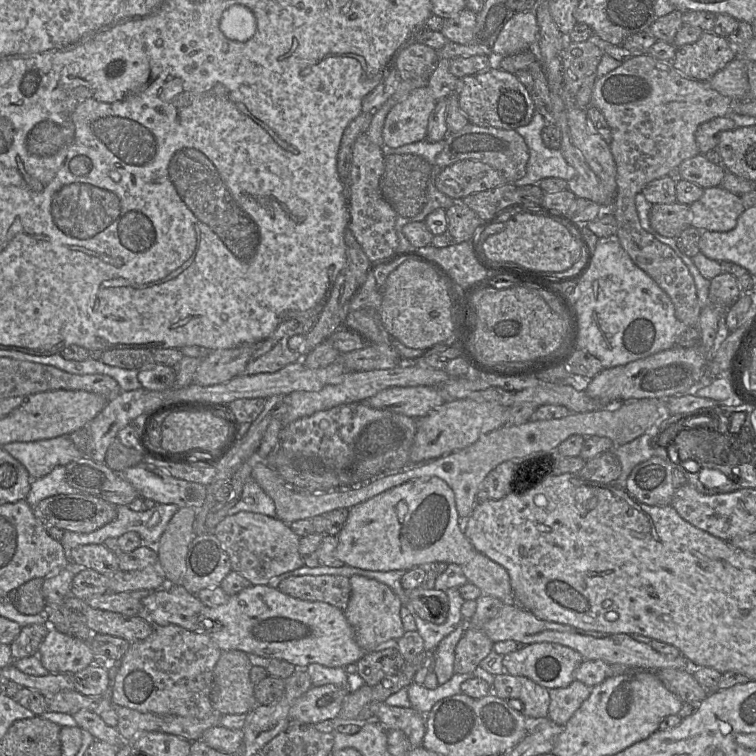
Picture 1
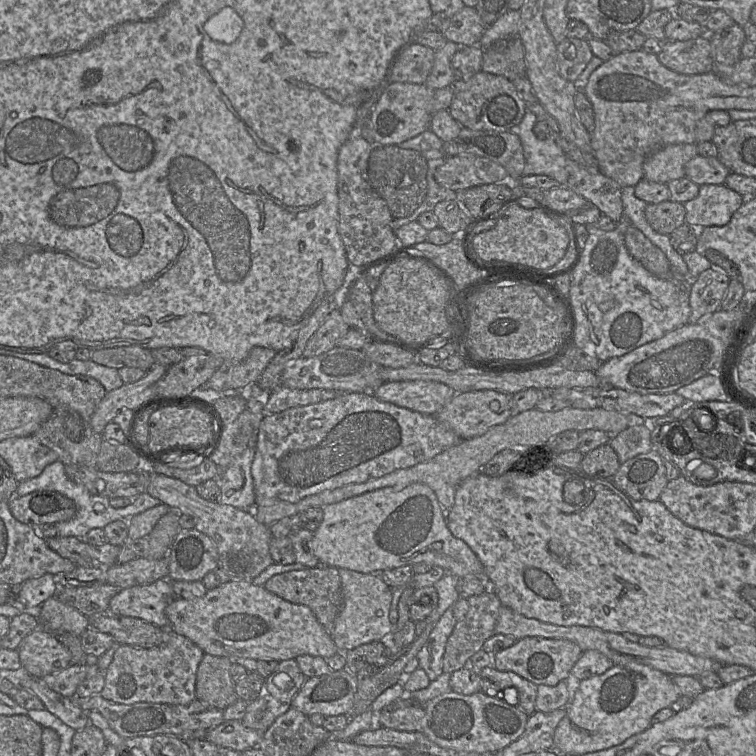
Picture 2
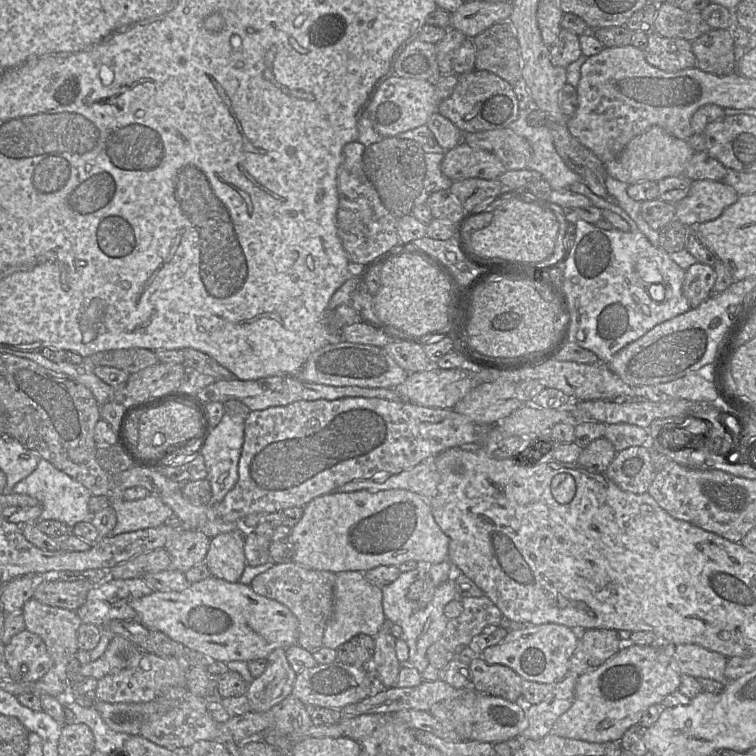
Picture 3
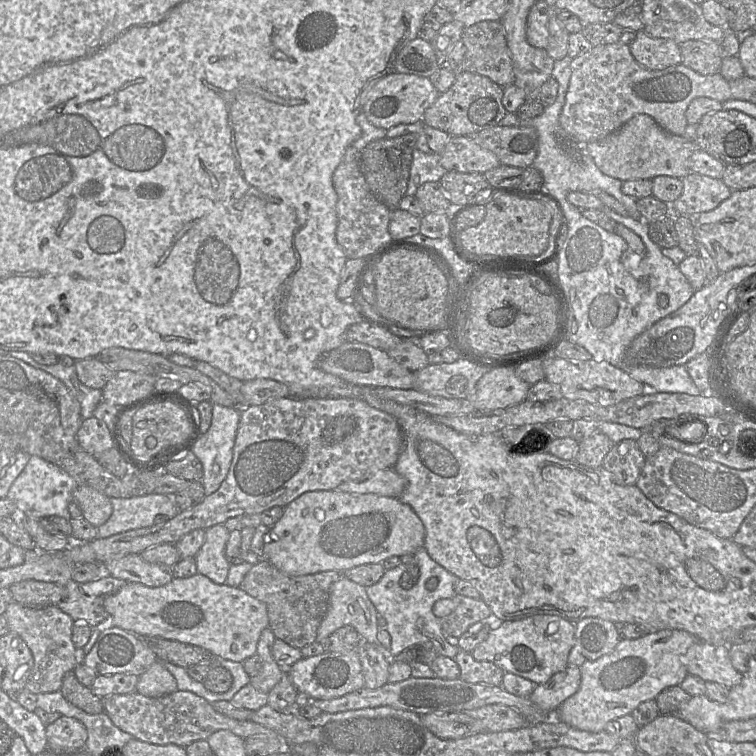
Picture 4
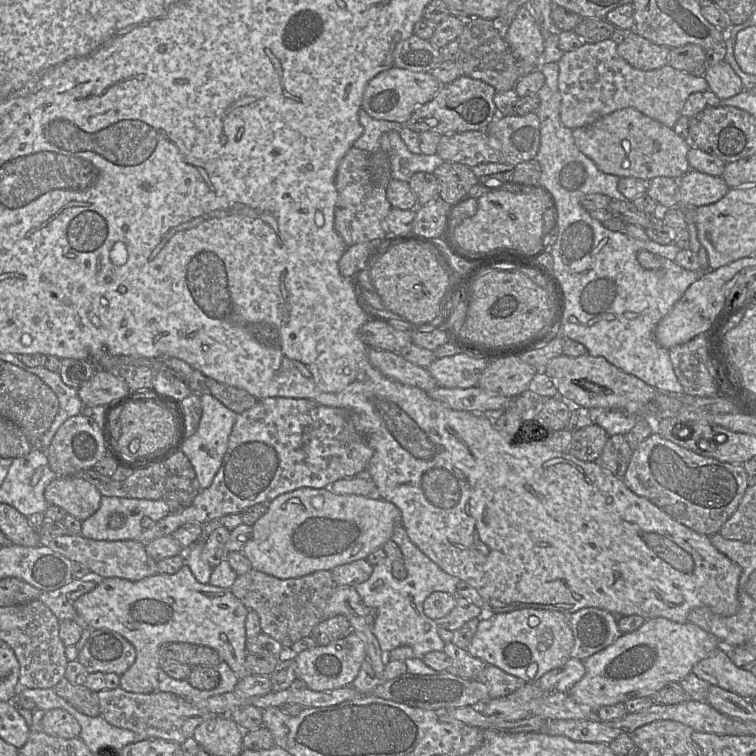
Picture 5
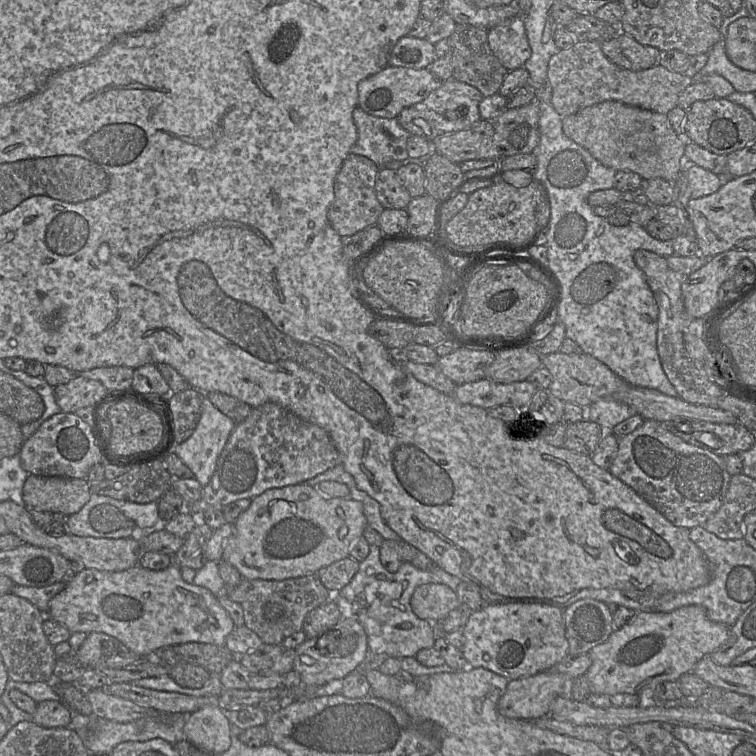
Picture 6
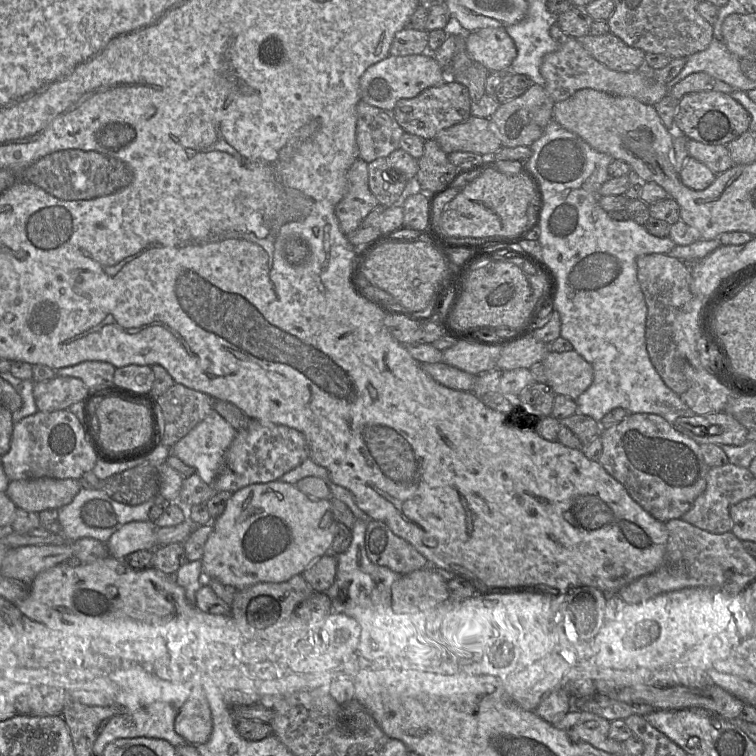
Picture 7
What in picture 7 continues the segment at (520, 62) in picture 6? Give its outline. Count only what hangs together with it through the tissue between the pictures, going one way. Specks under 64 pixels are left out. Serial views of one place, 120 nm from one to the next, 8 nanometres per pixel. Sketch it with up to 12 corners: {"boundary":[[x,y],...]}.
{"boundary":[[503,27],[465,33],[469,57],[489,72],[517,56]]}

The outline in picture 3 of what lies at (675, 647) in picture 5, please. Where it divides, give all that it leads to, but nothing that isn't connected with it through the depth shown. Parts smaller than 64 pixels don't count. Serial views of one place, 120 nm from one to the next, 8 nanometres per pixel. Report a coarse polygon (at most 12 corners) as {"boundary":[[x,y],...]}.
{"boundary":[[624,644],[578,677],[550,733],[619,743],[679,689],[672,657]]}

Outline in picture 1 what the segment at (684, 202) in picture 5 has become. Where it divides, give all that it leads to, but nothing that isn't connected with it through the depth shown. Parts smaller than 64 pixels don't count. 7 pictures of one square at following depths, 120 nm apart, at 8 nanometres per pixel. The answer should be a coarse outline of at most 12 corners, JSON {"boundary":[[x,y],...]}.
{"boundary":[[703,188],[689,205],[691,226],[732,230],[746,209],[739,195]]}

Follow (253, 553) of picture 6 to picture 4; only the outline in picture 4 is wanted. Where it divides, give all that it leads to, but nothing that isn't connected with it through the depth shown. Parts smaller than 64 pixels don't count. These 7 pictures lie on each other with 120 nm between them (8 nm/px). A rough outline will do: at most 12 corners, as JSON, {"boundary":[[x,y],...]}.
{"boundary":[[305,492],[262,548],[294,576],[424,547],[398,498]]}

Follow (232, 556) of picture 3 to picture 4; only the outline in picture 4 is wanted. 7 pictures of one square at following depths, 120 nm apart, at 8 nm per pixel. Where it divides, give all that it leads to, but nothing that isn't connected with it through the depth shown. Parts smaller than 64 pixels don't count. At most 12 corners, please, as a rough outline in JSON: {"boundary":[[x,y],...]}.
{"boundary":[[205,530],[194,557],[197,571],[225,584],[231,563],[225,555],[230,531]]}

